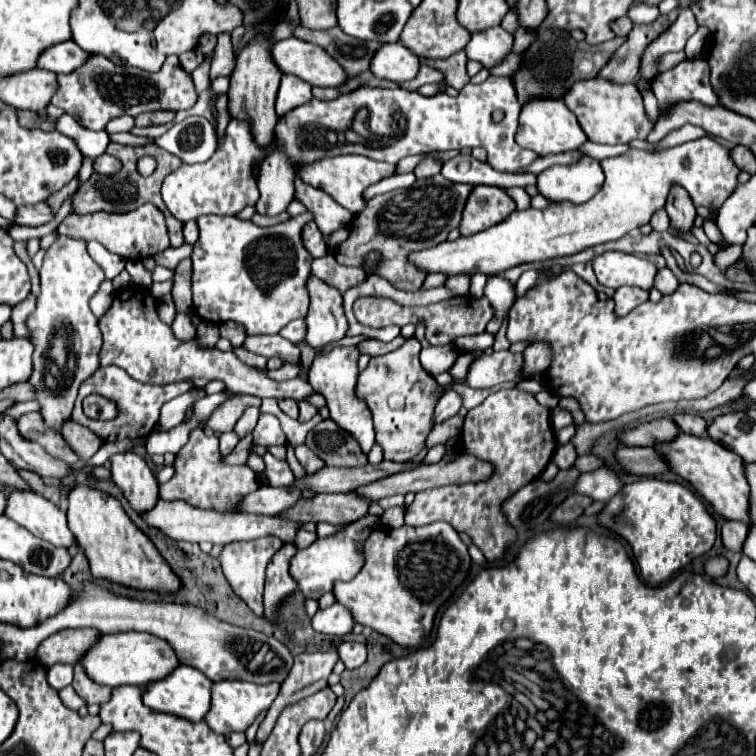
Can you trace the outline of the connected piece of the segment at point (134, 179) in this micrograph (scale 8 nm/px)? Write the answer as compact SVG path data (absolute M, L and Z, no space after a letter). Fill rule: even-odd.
M109 142L109 146L107 146L105 152L111 154L111 156L115 156L115 158L119 158L121 164L123 164L123 168L121 168L117 174L113 174L113 176L103 176L103 174L93 172L91 178L89 178L87 182L83 182L83 184L79 186L79 190L75 192L75 196L71 198L73 212L75 212L75 214L95 214L95 212L123 214L123 212L135 210L137 206L141 206L141 204L145 204L145 202L151 202L151 204L155 204L155 206L165 214L167 234L169 234L171 246L181 246L181 244L183 244L183 224L177 222L177 220L169 214L169 210L167 210L167 206L165 206L165 202L163 202L163 198L161 198L161 194L159 194L161 182L165 180L165 176L167 176L169 172L173 172L173 170L177 170L177 166L181 166L181 160L179 160L179 158L173 158L173 154L161 150L155 142L149 142L149 144L145 144L145 146L123 146L123 144ZM145 154L155 156L157 162L159 162L159 164L157 164L157 170L155 170L149 178L143 178L143 176L139 176L139 172L137 172L137 160L139 160L141 156L145 156Z

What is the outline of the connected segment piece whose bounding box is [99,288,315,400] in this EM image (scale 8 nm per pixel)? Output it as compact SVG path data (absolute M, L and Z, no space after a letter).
M129 288L113 300L111 310L99 320L99 328L103 332L103 346L99 352L101 366L121 366L127 374L139 382L149 384L171 384L179 380L193 382L197 388L205 388L213 380L225 382L231 394L251 394L257 398L309 398L315 394L311 384L305 378L291 380L271 380L263 372L245 366L237 360L237 356L229 352L221 352L217 348L201 348L195 338L189 342L177 340L171 326L161 322L157 316L157 308L153 304L153 296L147 290Z

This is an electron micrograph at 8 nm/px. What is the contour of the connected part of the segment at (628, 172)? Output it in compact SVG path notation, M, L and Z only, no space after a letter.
M709 136L657 152L627 150L625 154L601 160L601 168L605 172L605 182L595 198L585 204L555 202L543 210L515 210L505 222L481 234L469 238L459 236L453 242L445 240L439 246L413 252L409 258L427 272L445 272L447 276L481 272L491 276L517 264L571 256L595 244L619 240L643 224L649 224L651 216L665 208L669 190L675 184L687 190L695 206L719 210L739 184L737 176L741 172L731 158L731 150Z

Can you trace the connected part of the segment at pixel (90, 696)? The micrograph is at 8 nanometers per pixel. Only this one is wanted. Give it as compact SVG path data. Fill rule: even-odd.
M77 664L75 666L75 678L73 678L73 684L75 692L87 702L87 704L105 704L111 700L111 692L113 688L111 686L101 686L97 682L93 682L83 670L81 666Z

